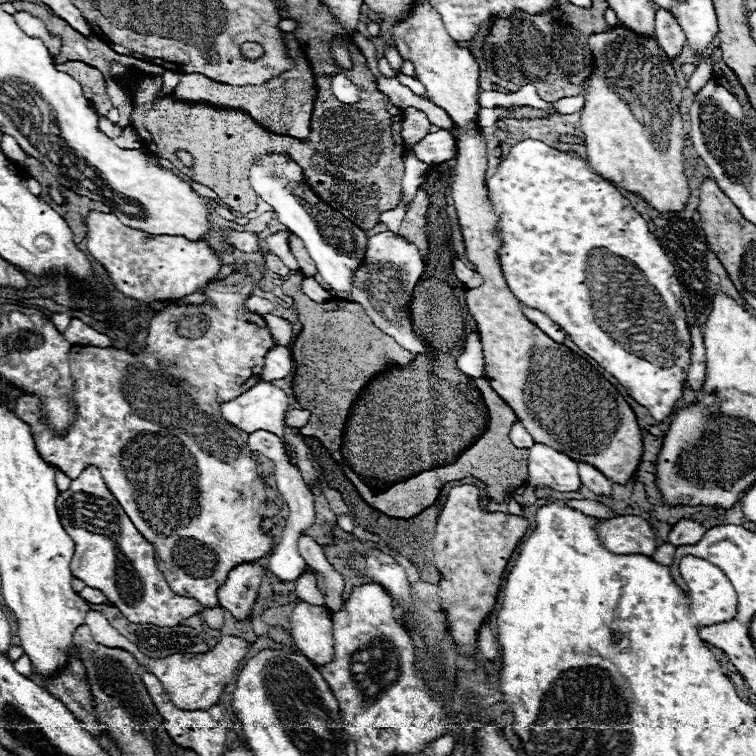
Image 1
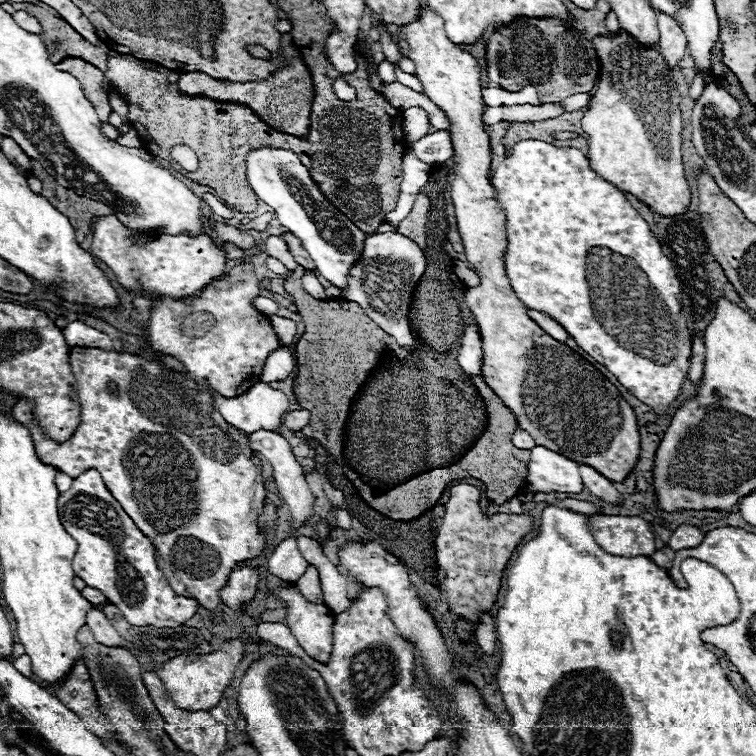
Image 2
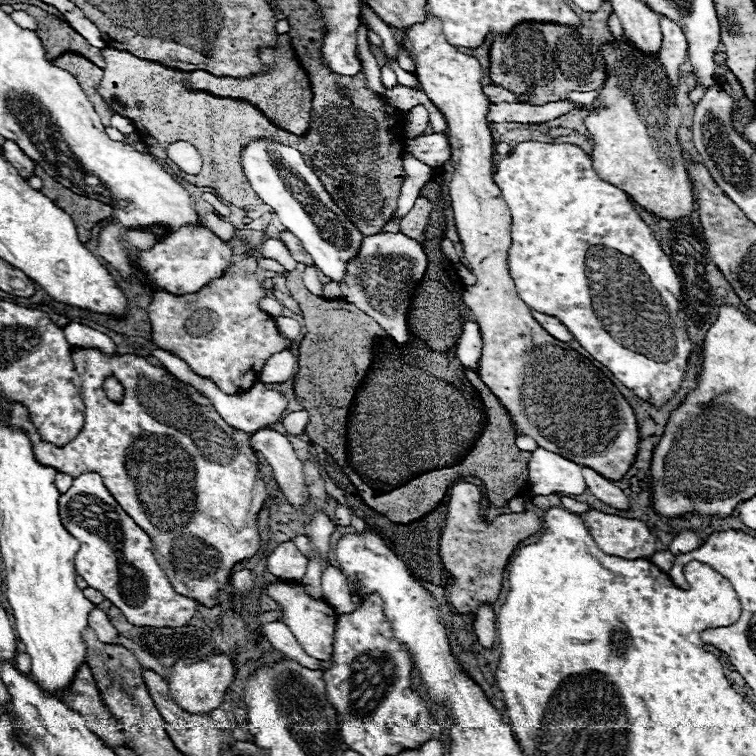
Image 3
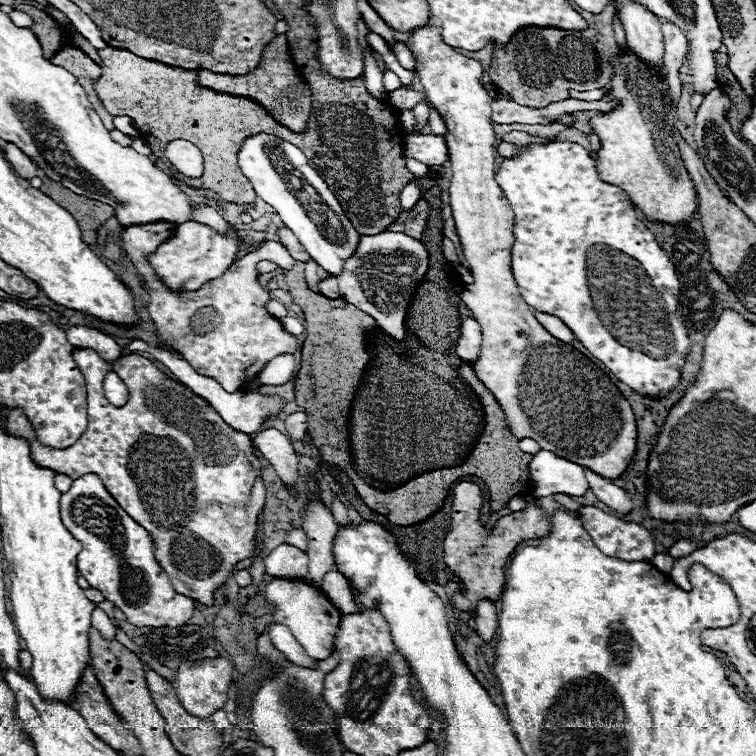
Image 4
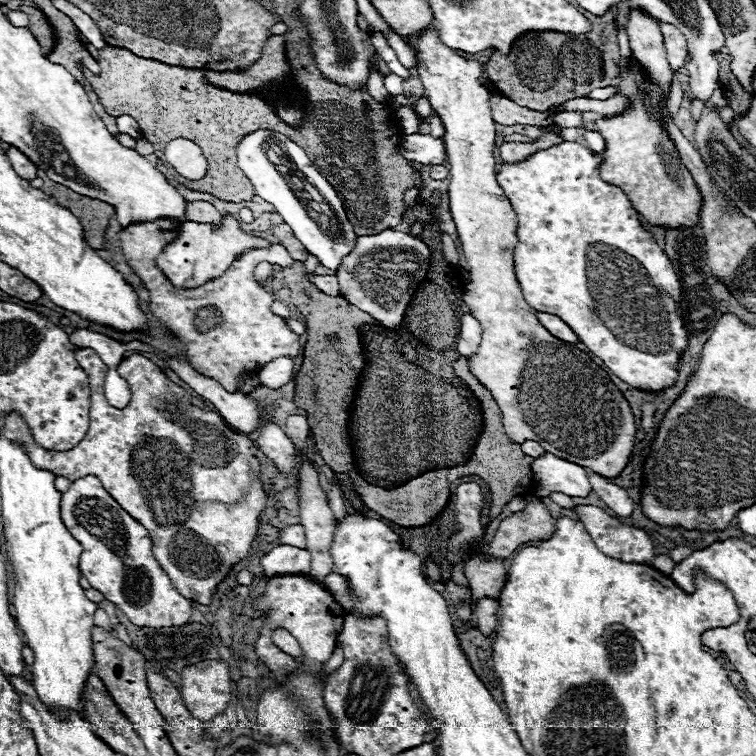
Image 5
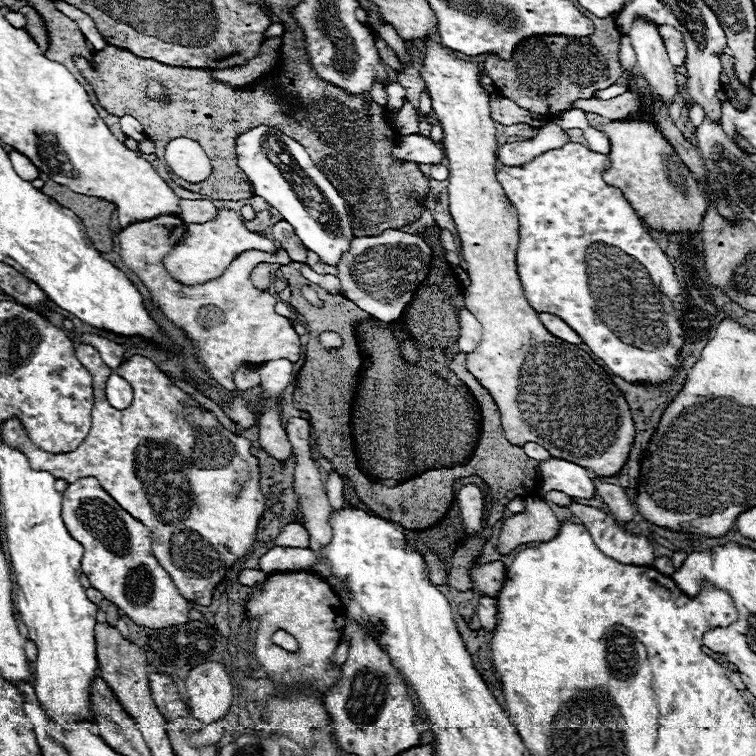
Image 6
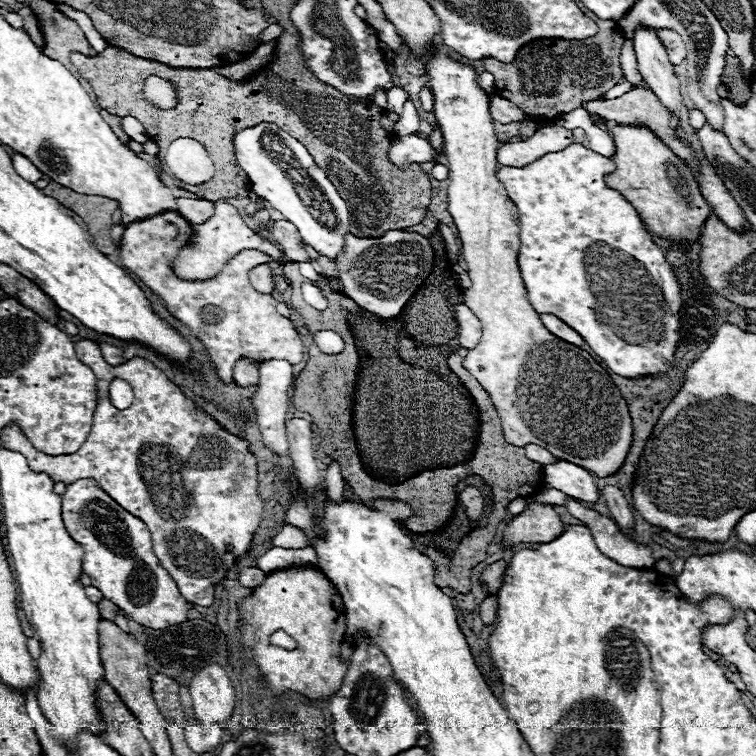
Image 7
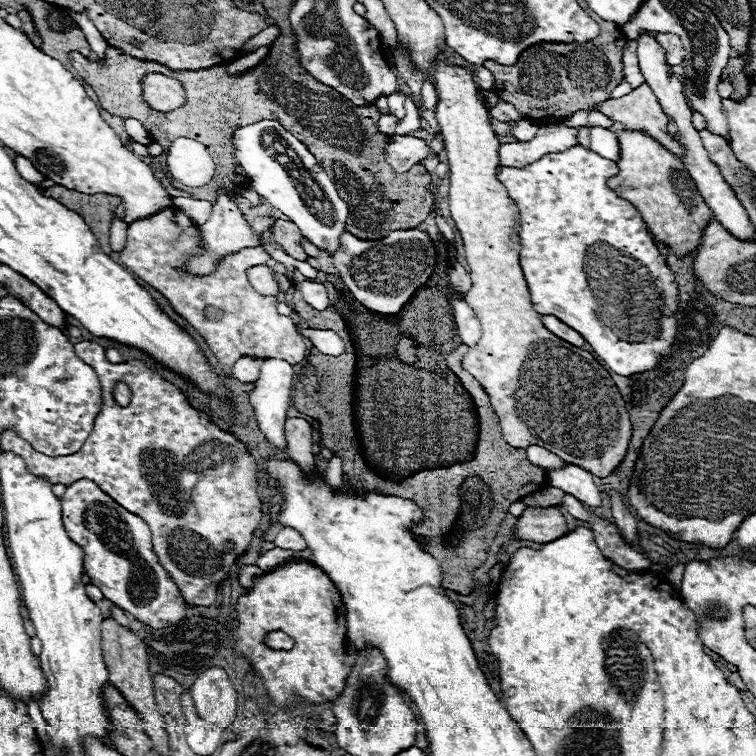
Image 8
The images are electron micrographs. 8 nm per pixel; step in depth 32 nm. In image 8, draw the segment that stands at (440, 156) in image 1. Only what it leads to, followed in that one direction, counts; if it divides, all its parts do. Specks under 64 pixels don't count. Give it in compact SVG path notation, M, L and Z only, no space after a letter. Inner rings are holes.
M392 136L384 148L384 158L392 170L404 174L414 164L420 164L430 152L428 144L414 136Z

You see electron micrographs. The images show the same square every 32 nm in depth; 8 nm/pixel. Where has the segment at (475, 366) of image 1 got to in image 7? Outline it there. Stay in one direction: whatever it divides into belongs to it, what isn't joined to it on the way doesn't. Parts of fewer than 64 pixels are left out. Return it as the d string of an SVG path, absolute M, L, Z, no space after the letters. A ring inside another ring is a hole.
M456 304L454 314L456 314L456 322L458 322L460 346L464 346L468 350L474 348L480 342L480 336L482 336L480 320L474 316L474 312L466 304Z

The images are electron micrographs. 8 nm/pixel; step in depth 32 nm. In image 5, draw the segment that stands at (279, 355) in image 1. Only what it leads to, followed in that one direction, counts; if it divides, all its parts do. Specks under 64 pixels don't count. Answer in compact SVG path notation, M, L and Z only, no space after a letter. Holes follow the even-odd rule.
M290 358L270 360L258 370L258 378L260 378L260 386L278 390L294 378L294 362Z

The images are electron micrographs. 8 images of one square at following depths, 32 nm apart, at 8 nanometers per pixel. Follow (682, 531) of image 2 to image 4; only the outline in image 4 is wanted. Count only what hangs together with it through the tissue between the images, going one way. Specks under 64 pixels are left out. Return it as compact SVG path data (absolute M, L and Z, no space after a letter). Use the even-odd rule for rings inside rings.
M680 540L680 542L676 542L672 548L670 548L670 556L674 558L674 560L678 560L678 558L682 558L682 556L688 556L690 552L694 552L696 550L696 542L692 542L692 540Z

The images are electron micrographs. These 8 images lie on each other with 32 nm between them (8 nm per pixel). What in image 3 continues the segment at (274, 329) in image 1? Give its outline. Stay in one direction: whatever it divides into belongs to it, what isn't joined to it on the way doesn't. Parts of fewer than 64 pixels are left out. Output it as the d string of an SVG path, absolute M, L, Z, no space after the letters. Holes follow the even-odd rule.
M280 316L280 318L274 318L276 324L280 324L280 332L284 332L284 336L288 338L298 338L300 334L300 322L296 322L294 318L286 318L286 316Z

